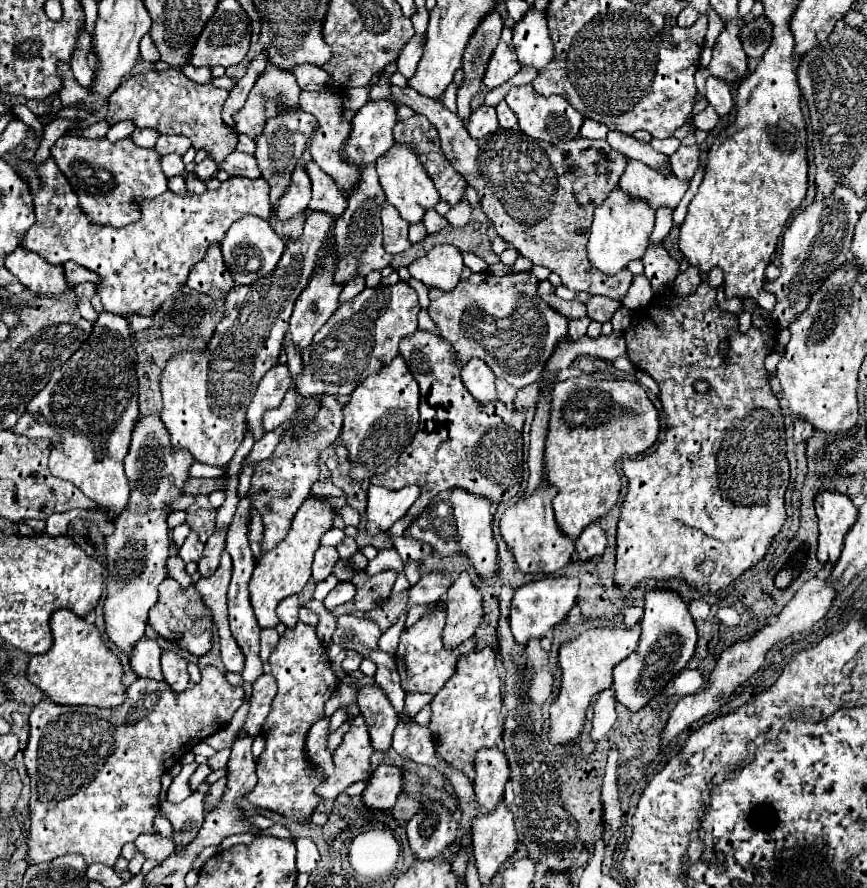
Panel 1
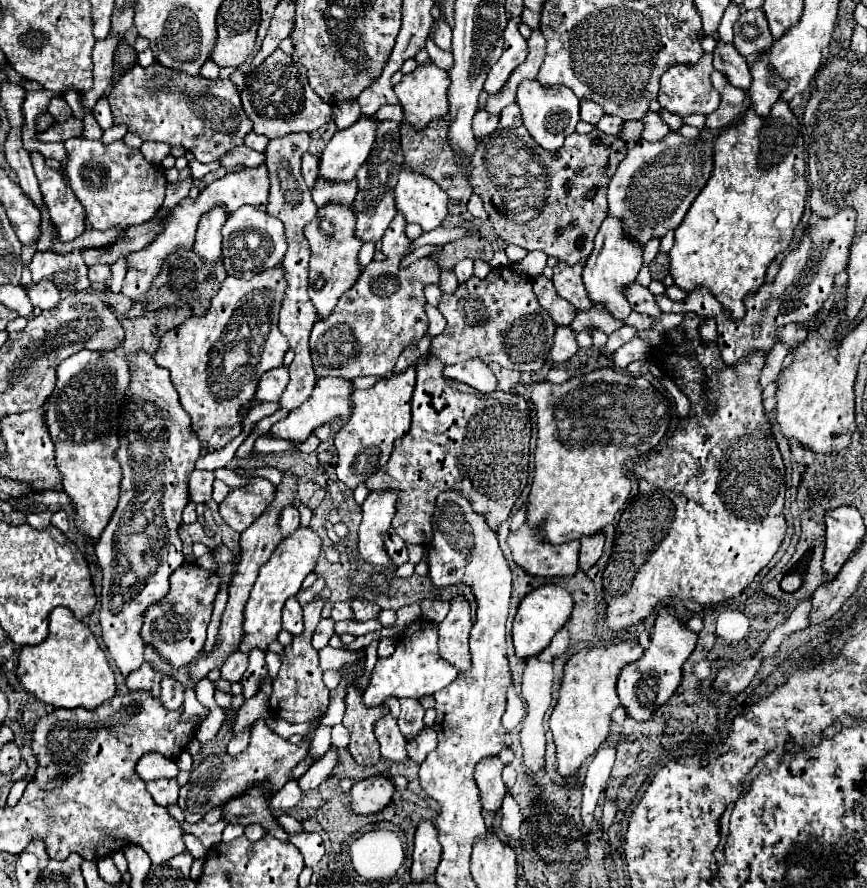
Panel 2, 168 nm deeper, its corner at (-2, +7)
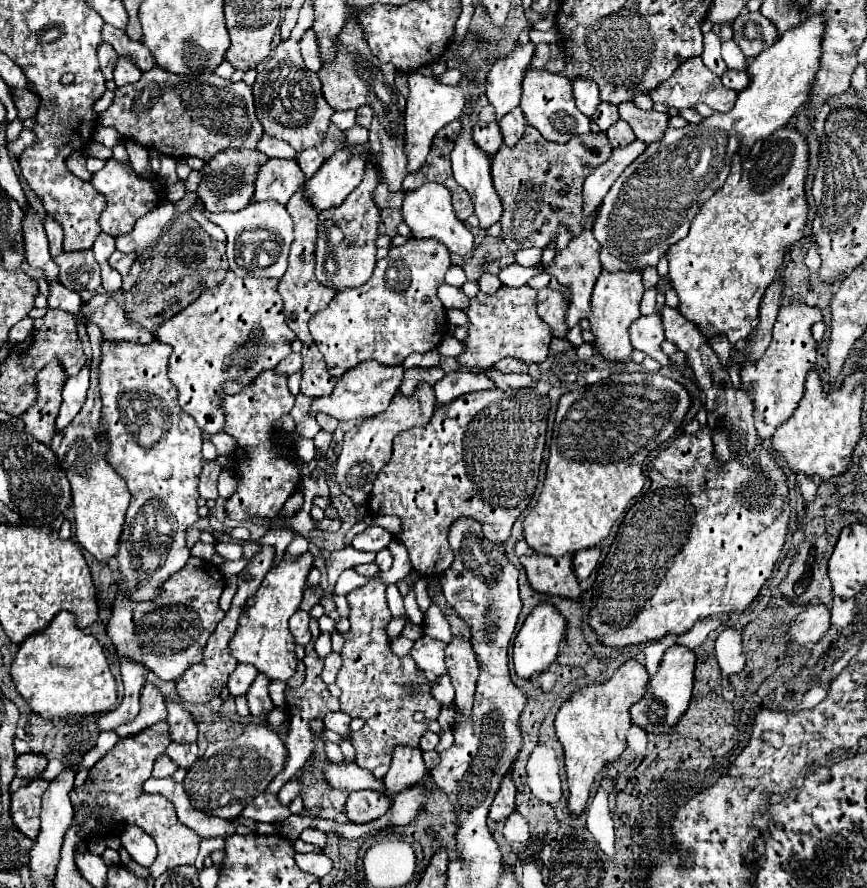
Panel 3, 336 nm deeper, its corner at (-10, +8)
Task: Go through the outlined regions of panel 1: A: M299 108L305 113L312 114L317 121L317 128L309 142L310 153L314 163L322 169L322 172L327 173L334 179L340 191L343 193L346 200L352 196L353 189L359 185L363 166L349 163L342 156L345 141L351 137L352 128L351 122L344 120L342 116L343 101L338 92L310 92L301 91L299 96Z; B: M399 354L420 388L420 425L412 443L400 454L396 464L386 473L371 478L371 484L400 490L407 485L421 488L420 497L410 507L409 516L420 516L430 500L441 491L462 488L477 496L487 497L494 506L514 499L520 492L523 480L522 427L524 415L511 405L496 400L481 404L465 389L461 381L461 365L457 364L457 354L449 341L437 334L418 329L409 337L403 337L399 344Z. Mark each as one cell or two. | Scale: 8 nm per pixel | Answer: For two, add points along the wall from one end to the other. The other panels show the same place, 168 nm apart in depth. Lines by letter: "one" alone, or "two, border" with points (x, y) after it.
A: one
B: one

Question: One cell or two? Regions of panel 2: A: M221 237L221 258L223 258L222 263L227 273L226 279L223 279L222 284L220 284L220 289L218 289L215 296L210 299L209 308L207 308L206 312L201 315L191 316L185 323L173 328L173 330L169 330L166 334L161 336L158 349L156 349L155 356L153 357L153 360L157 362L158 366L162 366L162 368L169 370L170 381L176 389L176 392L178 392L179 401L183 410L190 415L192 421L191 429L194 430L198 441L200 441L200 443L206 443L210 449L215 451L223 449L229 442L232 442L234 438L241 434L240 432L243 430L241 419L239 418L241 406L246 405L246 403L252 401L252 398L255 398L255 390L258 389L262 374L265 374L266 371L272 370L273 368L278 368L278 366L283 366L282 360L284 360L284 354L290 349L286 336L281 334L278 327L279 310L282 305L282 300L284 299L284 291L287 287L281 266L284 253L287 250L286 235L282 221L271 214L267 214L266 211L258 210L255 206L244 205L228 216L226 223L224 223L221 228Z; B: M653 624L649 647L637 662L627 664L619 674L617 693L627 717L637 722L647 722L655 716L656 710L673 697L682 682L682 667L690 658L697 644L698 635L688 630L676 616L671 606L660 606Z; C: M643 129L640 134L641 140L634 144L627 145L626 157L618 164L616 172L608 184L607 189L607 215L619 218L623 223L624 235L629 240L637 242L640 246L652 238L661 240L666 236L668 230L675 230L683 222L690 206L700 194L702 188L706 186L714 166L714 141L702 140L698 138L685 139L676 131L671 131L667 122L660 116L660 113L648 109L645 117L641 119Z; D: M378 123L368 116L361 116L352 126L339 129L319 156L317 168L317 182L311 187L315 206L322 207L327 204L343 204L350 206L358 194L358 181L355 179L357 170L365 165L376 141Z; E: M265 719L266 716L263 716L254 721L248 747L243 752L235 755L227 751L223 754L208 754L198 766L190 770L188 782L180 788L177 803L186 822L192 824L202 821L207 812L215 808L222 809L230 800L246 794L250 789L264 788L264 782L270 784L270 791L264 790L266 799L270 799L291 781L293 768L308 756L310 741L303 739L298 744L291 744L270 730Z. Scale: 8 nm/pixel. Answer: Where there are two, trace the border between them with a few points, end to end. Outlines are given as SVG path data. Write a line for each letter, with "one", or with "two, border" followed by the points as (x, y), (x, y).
A: two, border (280, 265), (263, 269), (249, 279), (227, 275)
B: one
C: two, border (671, 131), (660, 140), (641, 140)
D: two, border (354, 179), (349, 181), (326, 181), (320, 178), (318, 180)
E: one

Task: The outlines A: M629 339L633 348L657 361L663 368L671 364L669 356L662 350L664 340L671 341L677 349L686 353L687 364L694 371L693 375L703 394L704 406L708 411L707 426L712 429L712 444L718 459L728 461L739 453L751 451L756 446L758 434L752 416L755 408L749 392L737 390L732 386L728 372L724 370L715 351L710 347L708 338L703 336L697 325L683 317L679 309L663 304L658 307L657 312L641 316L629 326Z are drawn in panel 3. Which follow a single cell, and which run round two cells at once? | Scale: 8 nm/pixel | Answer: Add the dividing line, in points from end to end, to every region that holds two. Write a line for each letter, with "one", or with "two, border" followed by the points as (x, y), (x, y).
A: two, border (657, 311), (661, 325), (665, 339)

